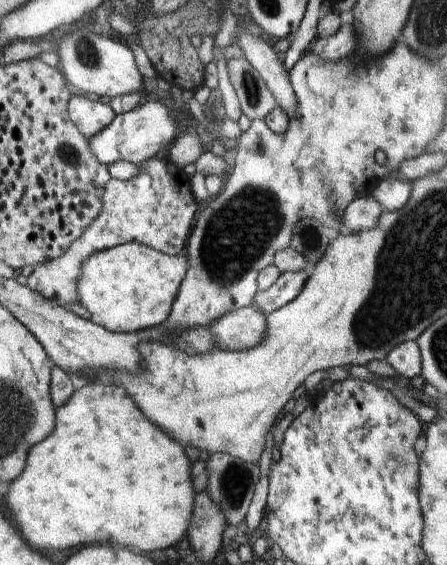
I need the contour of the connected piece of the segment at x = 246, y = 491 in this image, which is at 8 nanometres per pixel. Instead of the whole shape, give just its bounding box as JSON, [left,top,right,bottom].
[206,453,260,527]

